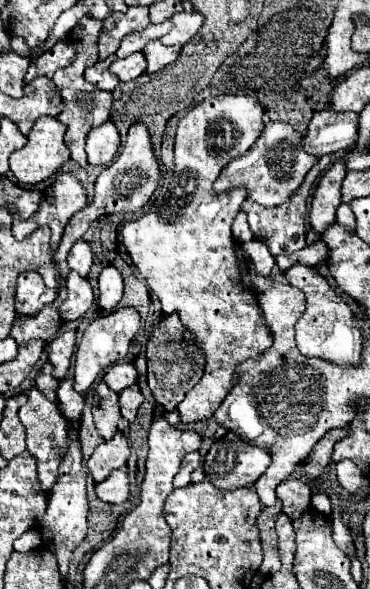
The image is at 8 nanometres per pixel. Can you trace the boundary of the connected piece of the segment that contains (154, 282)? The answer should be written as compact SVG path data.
M218 95L204 99L196 107L192 107L180 121L176 129L176 143L174 143L174 155L176 155L176 173L174 179L168 185L168 193L164 201L138 217L136 221L128 221L122 229L122 243L136 265L138 273L146 279L150 289L160 299L162 311L178 313L182 323L196 335L198 347L206 353L206 371L198 385L192 387L192 391L186 395L186 399L178 405L180 421L182 423L198 423L206 421L214 415L222 399L228 395L228 391L236 383L236 369L240 363L248 359L260 357L270 345L272 345L272 333L270 327L266 327L262 311L258 307L258 301L254 293L242 283L240 267L234 253L234 239L230 225L240 211L242 201L246 199L244 189L230 189L222 195L214 195L212 183L218 179L222 167L228 165L232 159L230 153L242 153L248 151L258 135L264 129L264 107L260 101L252 95Z

